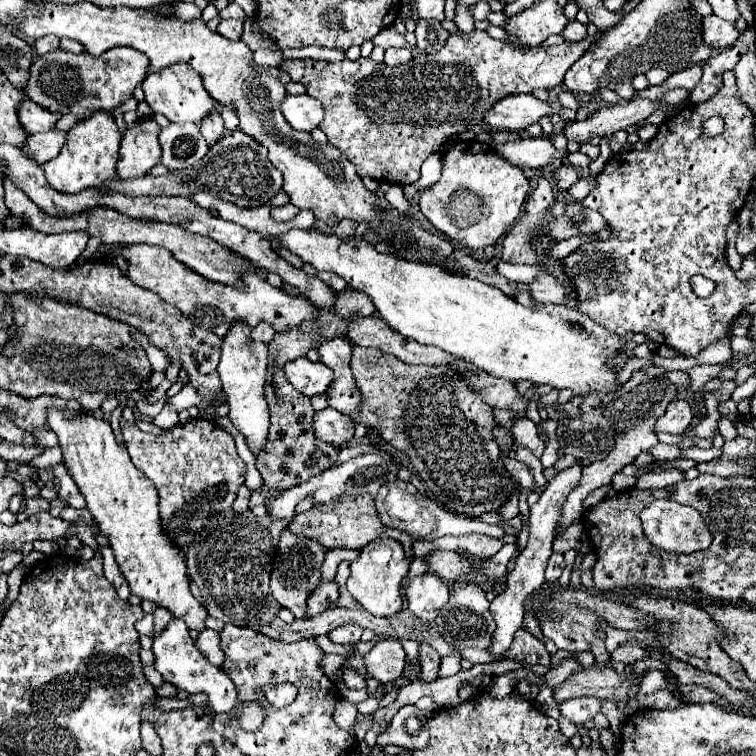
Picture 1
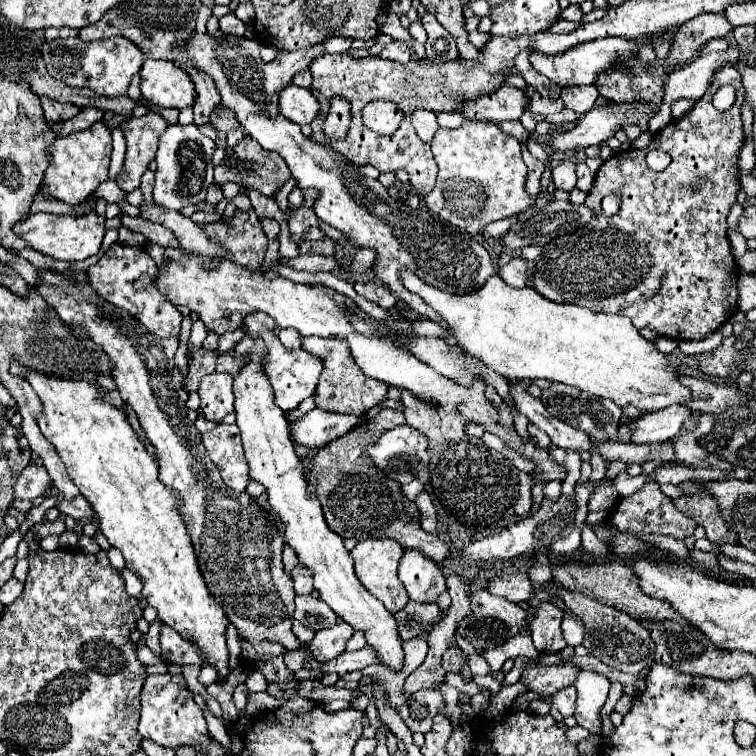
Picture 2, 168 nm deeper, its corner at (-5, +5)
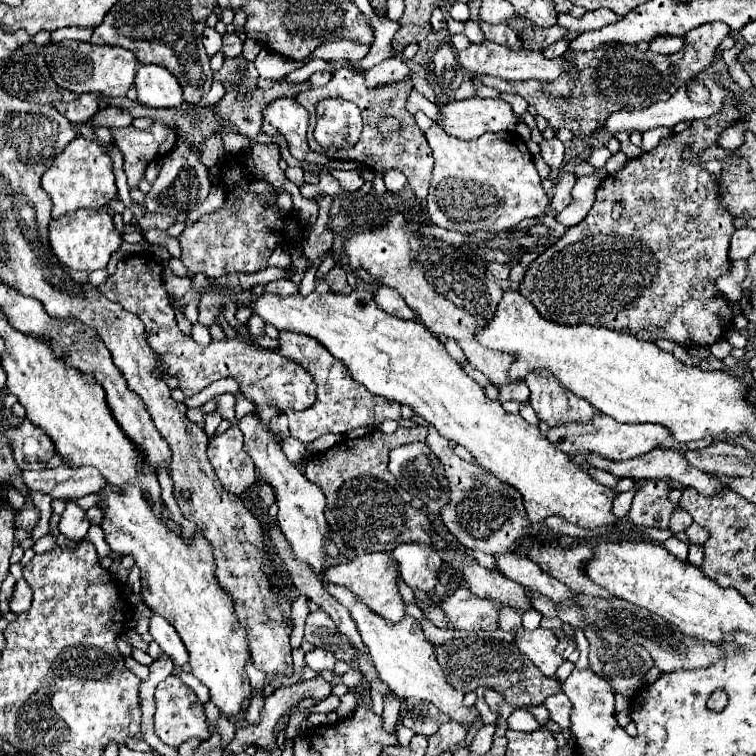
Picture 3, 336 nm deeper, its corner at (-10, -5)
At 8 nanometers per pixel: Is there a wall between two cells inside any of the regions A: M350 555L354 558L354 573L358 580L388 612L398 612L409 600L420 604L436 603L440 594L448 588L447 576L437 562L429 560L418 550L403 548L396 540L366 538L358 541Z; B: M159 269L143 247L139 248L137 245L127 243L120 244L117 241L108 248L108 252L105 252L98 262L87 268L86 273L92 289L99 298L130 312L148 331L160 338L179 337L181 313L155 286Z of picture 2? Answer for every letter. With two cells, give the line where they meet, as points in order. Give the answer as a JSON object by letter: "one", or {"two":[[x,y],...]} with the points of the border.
{"A":{"two":[[404,548],[397,566],[397,578],[409,599]]},"B":"one"}

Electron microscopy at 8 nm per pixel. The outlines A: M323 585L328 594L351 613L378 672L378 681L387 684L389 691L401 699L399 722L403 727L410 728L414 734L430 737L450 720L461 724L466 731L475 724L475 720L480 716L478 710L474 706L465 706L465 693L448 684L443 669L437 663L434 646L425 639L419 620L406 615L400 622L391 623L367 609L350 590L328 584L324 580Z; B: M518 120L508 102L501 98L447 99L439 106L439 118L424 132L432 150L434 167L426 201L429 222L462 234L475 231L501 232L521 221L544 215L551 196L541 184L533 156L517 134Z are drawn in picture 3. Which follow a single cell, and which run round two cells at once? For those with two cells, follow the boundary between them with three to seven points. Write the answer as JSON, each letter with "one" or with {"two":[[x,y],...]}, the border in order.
{"A":{"two":[[401,699],[414,696],[430,701],[450,719]]},"B":{"two":[[434,122],[447,133],[463,140],[473,139],[487,131],[515,131]]}}

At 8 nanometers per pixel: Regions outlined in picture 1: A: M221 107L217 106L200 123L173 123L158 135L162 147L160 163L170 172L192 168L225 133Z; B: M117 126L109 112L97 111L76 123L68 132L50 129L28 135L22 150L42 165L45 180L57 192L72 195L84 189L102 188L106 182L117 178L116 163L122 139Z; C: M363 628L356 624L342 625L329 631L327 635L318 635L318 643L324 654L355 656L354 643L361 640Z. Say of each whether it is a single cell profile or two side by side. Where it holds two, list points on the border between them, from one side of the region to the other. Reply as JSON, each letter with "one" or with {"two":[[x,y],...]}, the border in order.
{"A":{"two":[[198,123],[200,134],[209,147]]},"B":{"two":[[68,132],[59,152],[41,164]]},"C":{"two":[[326,636],[337,644],[352,645]]}}

